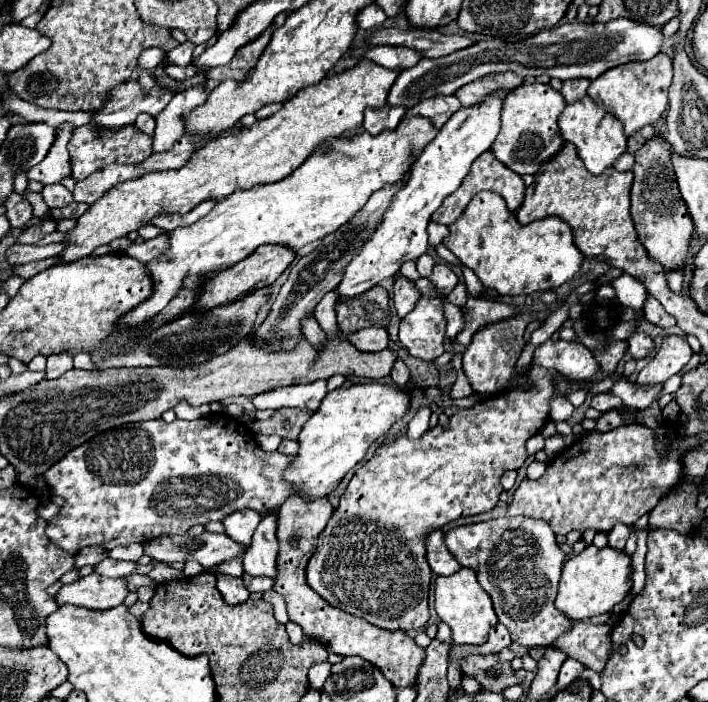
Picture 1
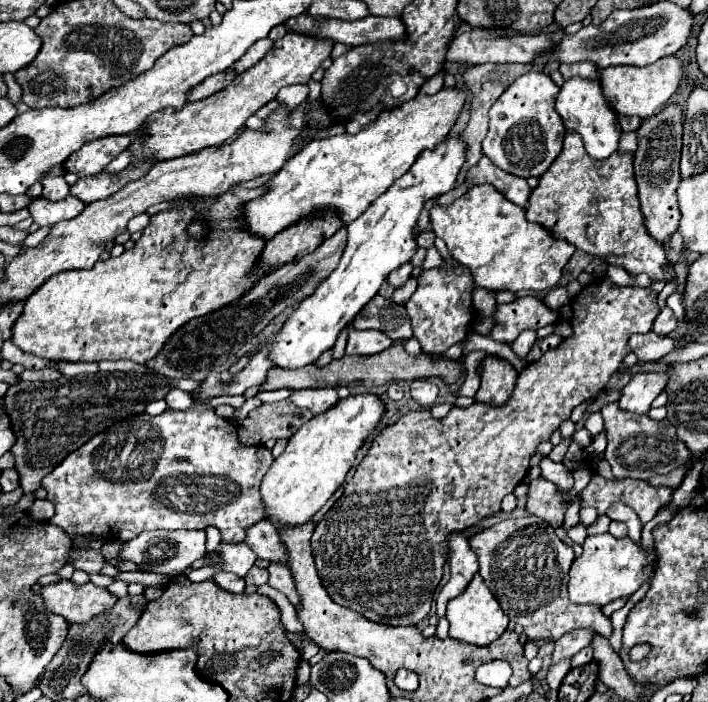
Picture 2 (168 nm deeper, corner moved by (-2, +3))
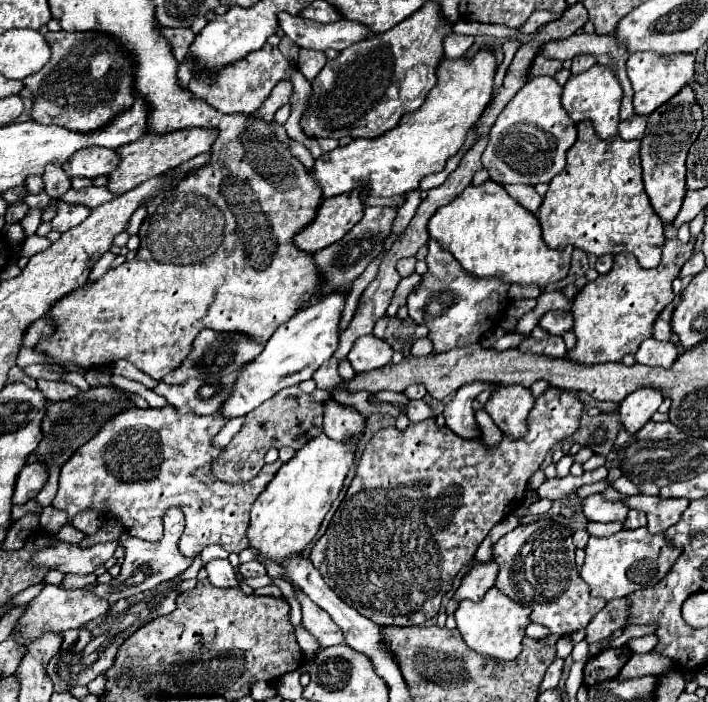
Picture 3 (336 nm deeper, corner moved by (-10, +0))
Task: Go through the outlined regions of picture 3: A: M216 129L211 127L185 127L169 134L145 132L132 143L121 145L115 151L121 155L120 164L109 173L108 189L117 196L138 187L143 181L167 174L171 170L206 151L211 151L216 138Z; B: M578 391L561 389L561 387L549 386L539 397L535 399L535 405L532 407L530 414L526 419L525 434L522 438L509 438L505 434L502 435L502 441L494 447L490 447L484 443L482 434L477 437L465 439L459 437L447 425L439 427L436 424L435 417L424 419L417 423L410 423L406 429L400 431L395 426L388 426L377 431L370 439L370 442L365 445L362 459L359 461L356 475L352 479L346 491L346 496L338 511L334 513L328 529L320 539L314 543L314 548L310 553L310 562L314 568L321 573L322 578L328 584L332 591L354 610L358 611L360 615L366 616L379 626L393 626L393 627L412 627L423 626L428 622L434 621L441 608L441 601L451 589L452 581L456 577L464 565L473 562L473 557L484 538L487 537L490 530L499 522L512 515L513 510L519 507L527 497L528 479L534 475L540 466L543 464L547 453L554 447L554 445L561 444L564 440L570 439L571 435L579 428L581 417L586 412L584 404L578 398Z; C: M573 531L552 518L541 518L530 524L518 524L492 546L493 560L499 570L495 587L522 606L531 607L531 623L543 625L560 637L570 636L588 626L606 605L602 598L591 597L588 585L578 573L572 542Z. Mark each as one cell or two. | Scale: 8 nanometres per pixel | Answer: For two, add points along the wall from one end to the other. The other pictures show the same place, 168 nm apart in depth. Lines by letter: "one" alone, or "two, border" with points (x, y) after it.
A: one
B: one
C: one

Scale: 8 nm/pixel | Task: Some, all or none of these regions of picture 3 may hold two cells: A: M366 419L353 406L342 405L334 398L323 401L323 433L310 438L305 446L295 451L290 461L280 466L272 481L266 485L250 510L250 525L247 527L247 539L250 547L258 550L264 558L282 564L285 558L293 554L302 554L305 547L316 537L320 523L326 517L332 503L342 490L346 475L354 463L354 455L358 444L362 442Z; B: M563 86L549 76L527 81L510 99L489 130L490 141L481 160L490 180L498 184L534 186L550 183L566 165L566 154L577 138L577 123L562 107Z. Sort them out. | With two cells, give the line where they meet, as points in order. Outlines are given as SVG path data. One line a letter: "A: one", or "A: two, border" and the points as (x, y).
A: two, border (362, 432), (355, 436), (347, 437), (343, 441), (338, 441), (325, 432), (323, 433)
B: one

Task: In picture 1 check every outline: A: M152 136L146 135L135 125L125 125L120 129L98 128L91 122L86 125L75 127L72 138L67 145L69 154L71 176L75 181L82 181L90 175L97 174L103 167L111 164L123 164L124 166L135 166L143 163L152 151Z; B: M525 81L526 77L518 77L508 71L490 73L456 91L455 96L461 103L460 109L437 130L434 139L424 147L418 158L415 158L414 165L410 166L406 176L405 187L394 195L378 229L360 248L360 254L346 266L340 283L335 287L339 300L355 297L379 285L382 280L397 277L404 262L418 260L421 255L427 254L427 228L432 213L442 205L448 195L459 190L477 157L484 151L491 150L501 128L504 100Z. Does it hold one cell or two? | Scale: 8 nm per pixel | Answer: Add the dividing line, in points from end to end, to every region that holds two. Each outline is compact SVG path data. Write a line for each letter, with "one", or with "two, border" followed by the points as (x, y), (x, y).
A: one
B: two, border (514, 88), (496, 88), (492, 92), (487, 93), (478, 102), (468, 106), (461, 106)

